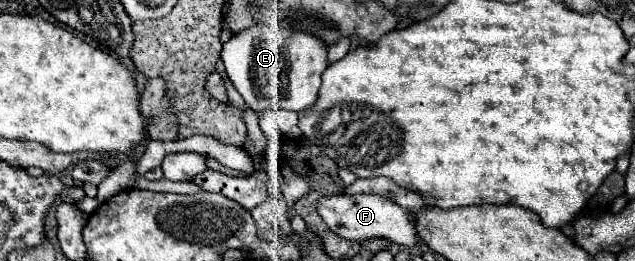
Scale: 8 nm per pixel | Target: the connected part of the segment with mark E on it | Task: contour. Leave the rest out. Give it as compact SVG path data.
M265 24L246 29L240 36L232 36L222 48L222 60L230 82L256 112L272 106L286 110L304 110L312 106L318 98L320 76L328 68L326 48L314 36L290 32L282 26L272 29Z

